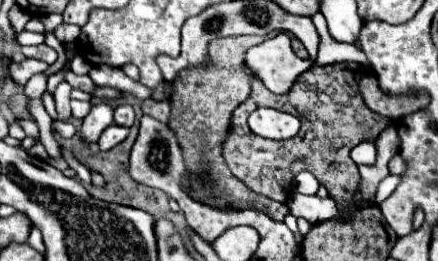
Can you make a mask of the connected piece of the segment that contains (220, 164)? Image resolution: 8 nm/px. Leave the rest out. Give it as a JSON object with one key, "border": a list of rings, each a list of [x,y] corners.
{"border":[[[222,37],[208,43],[208,63],[200,69],[184,69],[172,81],[170,97],[170,121],[168,127],[174,131],[184,153],[184,163],[188,169],[188,189],[186,193],[196,201],[216,207],[216,209],[260,209],[268,213],[274,221],[284,221],[290,213],[286,203],[276,203],[264,195],[250,191],[240,179],[232,175],[224,157],[222,145],[230,131],[234,109],[248,97],[250,79],[242,69],[244,53],[248,47],[258,45],[262,37]]]}

